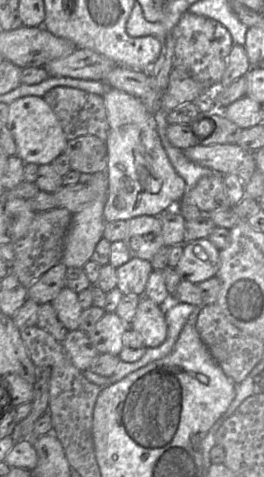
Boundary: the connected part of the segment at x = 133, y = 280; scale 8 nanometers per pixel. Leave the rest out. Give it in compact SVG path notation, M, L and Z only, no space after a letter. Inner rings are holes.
M131 258L127 263L117 268L117 288L124 295L144 296L149 276L153 270L149 260Z

